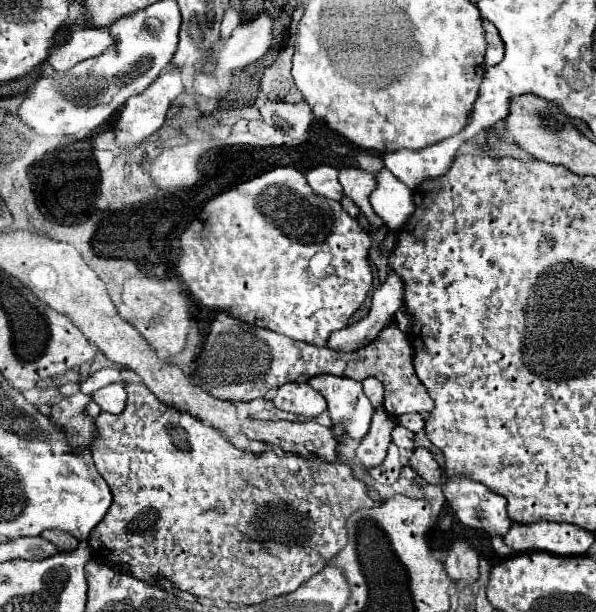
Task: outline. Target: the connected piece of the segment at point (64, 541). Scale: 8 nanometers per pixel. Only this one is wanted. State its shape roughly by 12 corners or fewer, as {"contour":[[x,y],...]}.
{"contour":[[45,531],[43,537],[61,551],[73,551],[77,539],[71,533]]}

